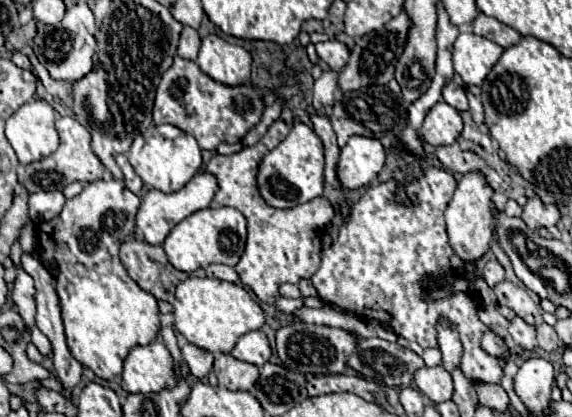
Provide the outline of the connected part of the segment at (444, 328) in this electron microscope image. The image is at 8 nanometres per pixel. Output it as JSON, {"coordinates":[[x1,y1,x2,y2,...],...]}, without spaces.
{"coordinates":[[445,320,437,326,437,340,439,340,439,350,443,352,443,366,451,372,455,366,459,366,461,360,461,342,459,336,455,332,455,328,451,328]]}

